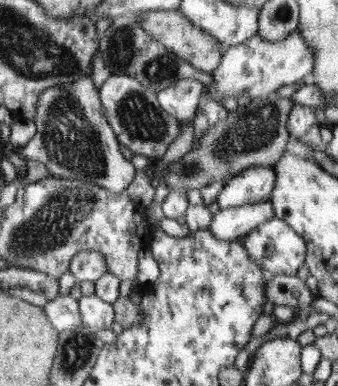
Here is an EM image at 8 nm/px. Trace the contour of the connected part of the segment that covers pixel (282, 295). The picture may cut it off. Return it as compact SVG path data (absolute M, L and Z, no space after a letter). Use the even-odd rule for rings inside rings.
M273 276L268 278L268 300L272 305L292 307L297 315L305 315L313 310L309 304L315 295L309 292L305 283L296 276Z

